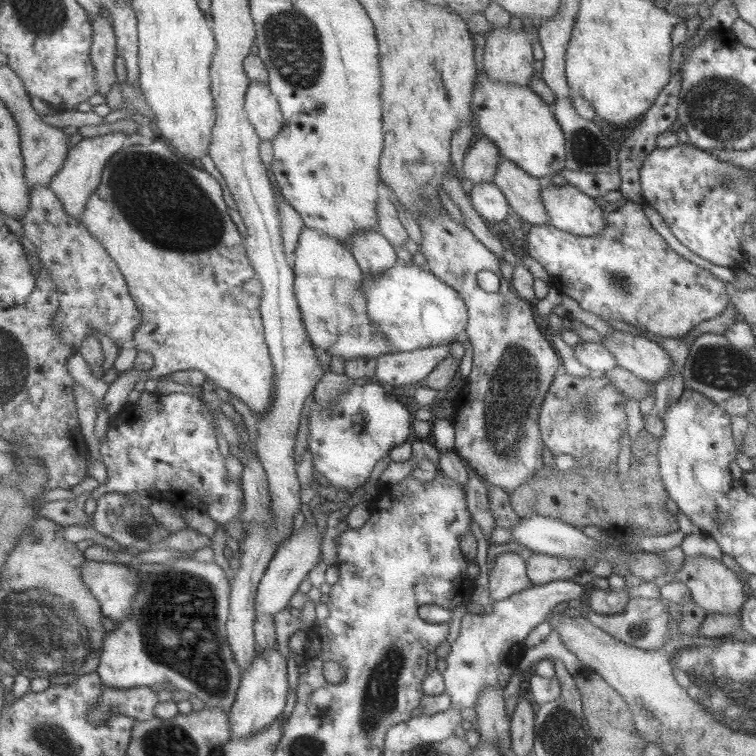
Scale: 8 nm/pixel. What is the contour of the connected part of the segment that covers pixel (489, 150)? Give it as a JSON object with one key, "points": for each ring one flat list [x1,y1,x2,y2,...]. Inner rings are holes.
{"points":[[482,137,467,152,464,176,474,185,493,181,499,162,501,162,499,148,487,137]]}

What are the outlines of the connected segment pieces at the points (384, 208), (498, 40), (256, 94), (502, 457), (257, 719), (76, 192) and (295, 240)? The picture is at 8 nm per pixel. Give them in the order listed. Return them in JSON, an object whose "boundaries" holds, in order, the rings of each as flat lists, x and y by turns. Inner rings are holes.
{"boundaries":[[[380,196,377,211,380,215,379,233,383,234,394,248,404,247,409,234,399,219,397,206,388,197]],[[493,28,485,37,483,71,493,80,528,86,534,77,531,40,524,31]],[[253,82,247,98,250,120,257,126,262,140,276,140,285,129,286,117,280,100,268,82]],[[435,210,431,214,417,216,423,231,423,241,419,249,427,259,429,271,458,291,464,299,468,314,466,334,472,346,473,366,454,406,456,438,453,450,461,458,468,460,468,467,475,470,488,485,508,493,514,492,545,467,542,461,545,445,540,434,539,414,546,393,555,376,562,370,563,362,557,350,540,332,535,320,535,306,510,291,511,283,504,279,500,271,500,259,496,258,468,227,454,220,447,210],[481,270,491,270,499,277,501,283,496,293,488,293,478,285,476,274]],[[279,649,266,650,256,659,254,666,243,674,237,704,229,714,233,732,231,740,250,738,270,729,271,725,282,718,291,691,288,661]],[[120,132,85,138,69,152,64,168,54,177,51,187,62,199,62,202,65,203,66,210,74,218,83,218,83,214,86,212,93,194,101,188,102,181,104,180,104,171,109,162,120,151,124,150,122,146,124,146,126,138,128,138,128,135]],[[281,193,279,206,283,218,283,235,287,253,291,262,295,264,295,260,298,258,297,248,307,224,305,218,298,212,297,207]]]}

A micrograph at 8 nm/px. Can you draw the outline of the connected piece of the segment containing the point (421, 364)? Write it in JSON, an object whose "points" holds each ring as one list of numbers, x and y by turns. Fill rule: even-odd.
{"points":[[450,345,386,354,377,360,374,380,385,387,419,385,448,356]]}

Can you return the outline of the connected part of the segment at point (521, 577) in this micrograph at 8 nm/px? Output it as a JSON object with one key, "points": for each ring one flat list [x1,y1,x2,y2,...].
{"points":[[504,552,495,558,494,567,489,572,490,602,534,586,528,579,525,561,522,555,514,552]]}

